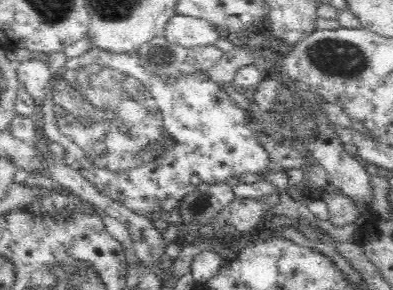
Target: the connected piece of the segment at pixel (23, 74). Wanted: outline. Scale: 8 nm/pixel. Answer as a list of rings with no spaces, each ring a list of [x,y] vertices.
[[[29,58],[16,63],[16,79],[32,96],[39,108],[41,108],[45,87],[51,78],[51,68],[47,60]]]

